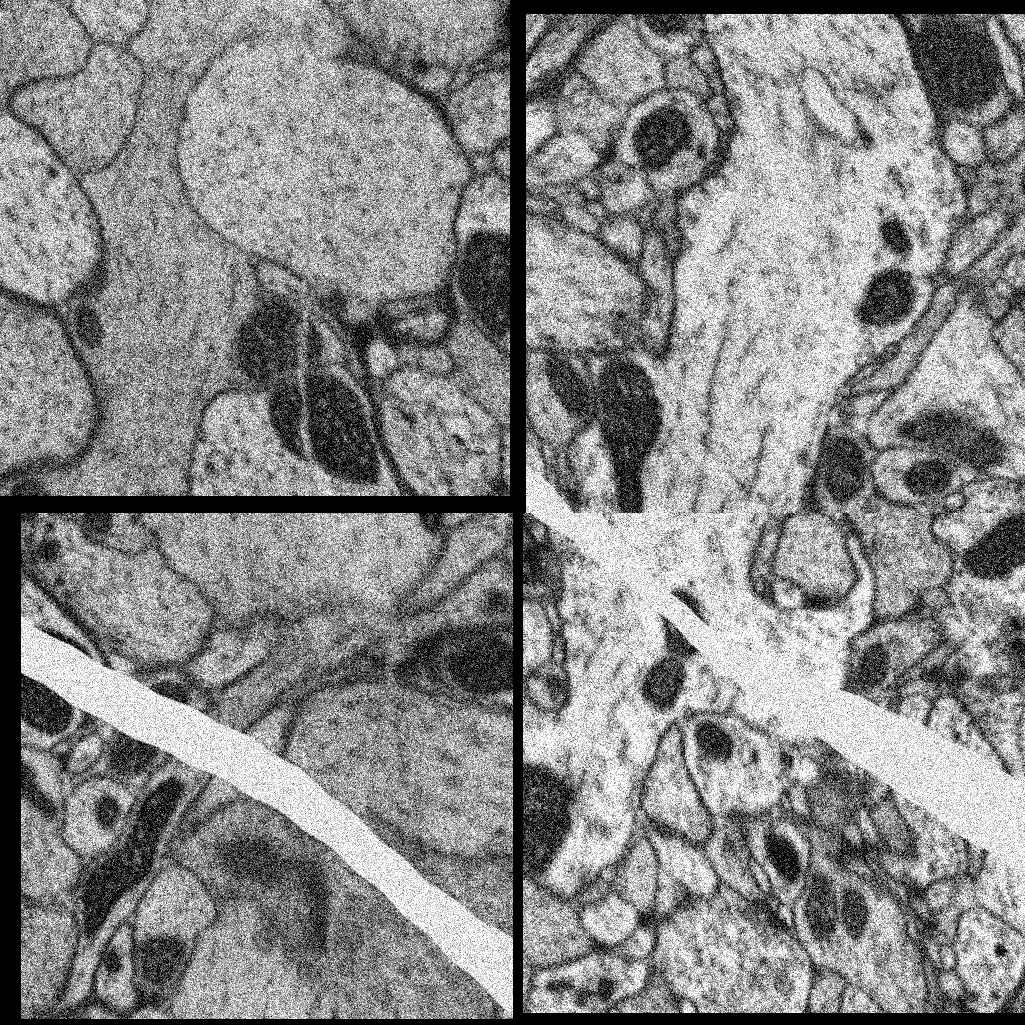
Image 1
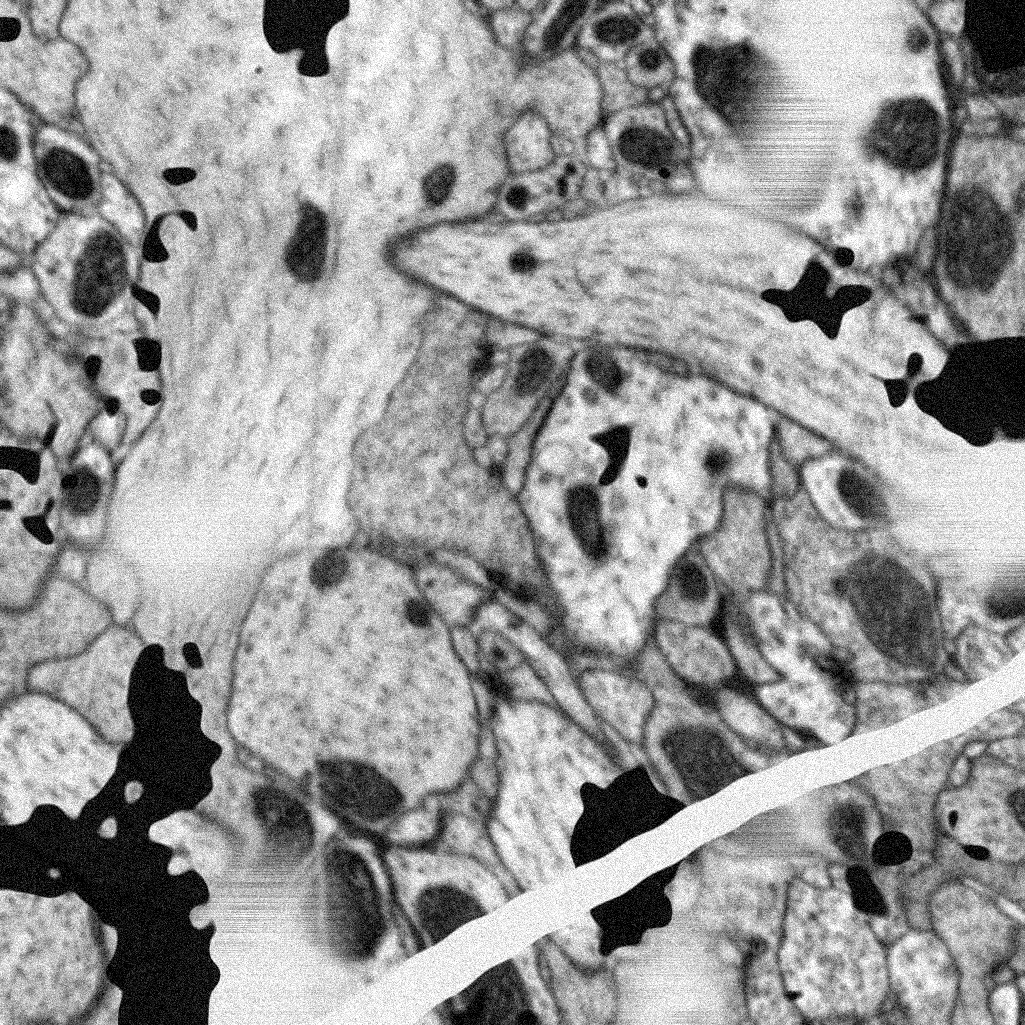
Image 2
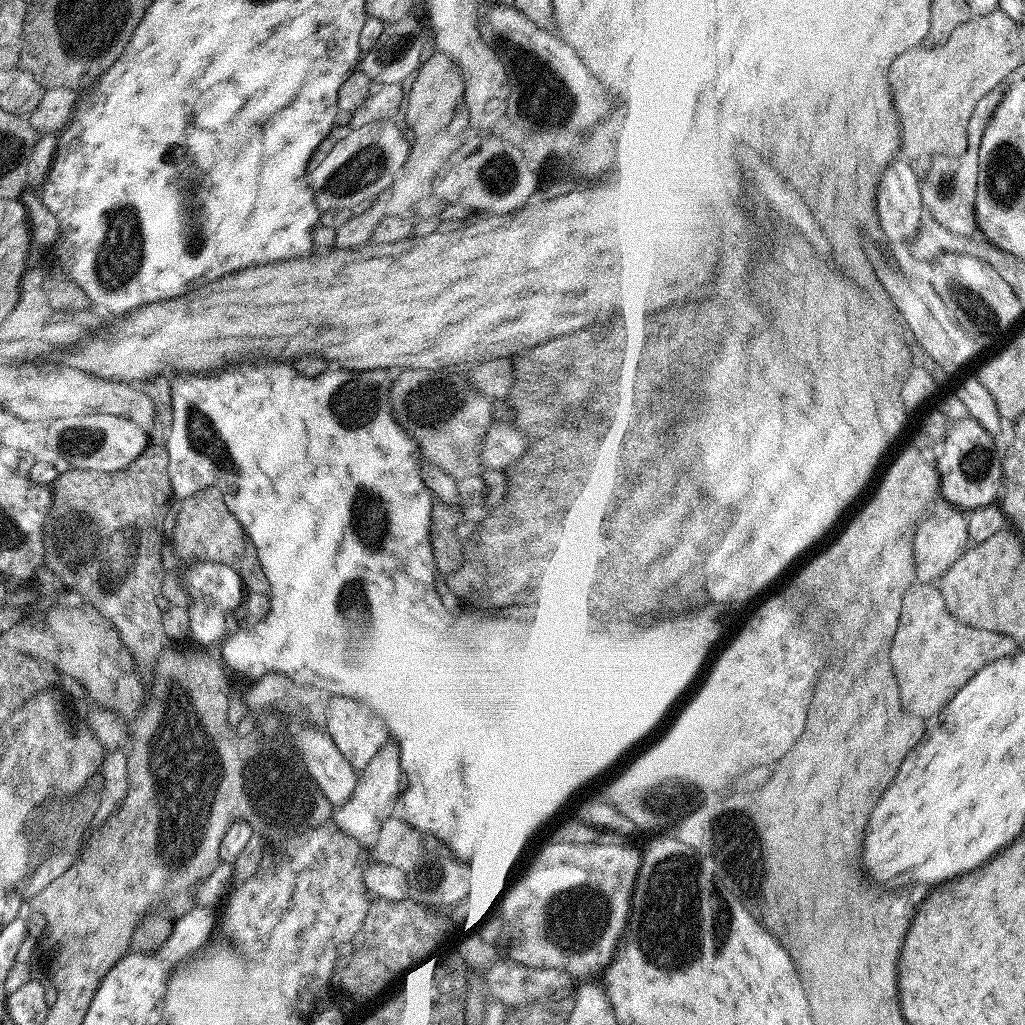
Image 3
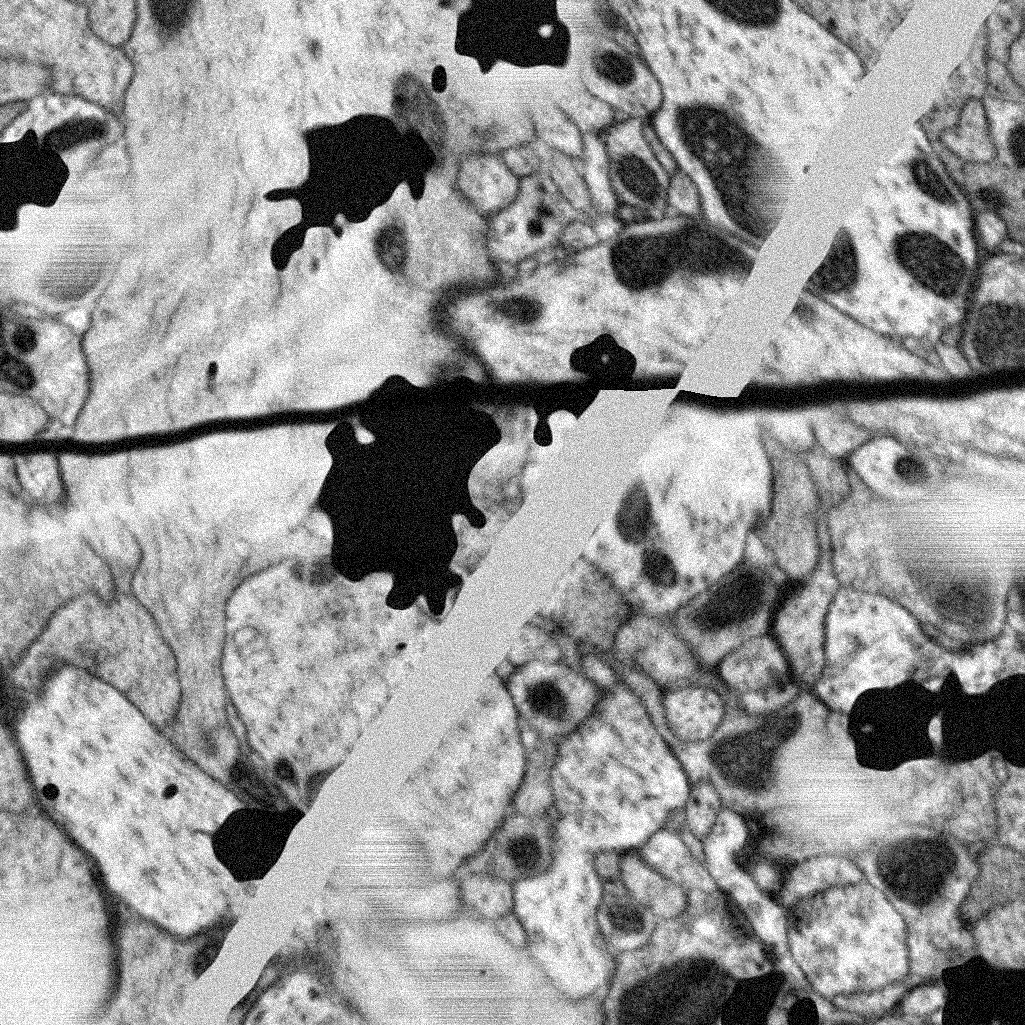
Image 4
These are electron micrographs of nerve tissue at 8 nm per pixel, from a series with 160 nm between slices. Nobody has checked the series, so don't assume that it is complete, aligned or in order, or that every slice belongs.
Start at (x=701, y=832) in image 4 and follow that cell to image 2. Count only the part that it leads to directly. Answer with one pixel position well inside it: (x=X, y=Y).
(x=685, y=891)

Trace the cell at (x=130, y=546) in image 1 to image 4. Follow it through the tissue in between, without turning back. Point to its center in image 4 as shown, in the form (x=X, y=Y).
(x=112, y=17)

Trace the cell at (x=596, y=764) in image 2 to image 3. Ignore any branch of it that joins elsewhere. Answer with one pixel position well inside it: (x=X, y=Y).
(x=311, y=481)

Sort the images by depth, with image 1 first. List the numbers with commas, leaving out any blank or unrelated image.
1, 3, 2, 4

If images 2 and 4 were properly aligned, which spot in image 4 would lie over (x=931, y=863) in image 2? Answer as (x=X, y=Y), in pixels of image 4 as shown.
(x=965, y=857)

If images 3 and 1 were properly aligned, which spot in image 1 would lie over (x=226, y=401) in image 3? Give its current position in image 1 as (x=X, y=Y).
(x=767, y=432)

